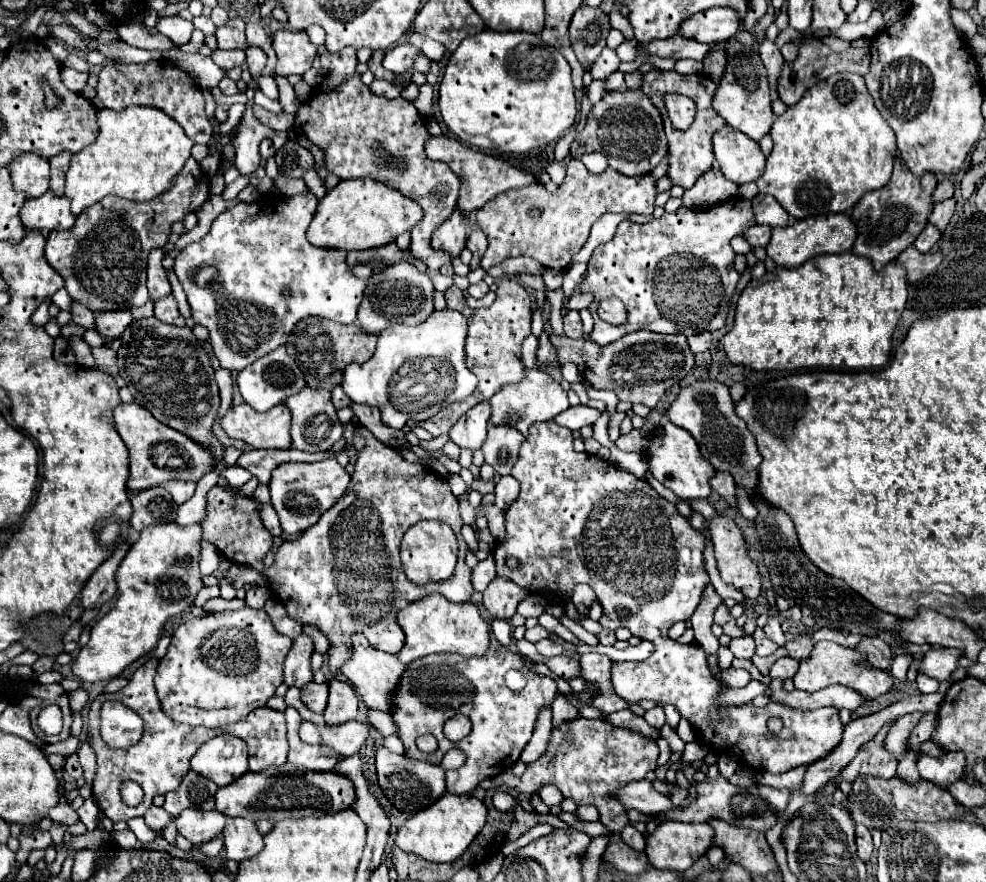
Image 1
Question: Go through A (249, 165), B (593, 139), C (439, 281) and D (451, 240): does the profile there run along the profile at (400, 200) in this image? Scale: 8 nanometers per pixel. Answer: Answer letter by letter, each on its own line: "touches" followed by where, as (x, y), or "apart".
A: apart
B: apart
C: apart
D: apart

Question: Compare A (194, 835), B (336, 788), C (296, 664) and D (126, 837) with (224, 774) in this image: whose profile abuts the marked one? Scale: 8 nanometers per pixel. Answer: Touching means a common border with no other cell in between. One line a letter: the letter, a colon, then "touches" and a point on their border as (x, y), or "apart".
A: apart
B: touches (234, 780)
C: apart
D: apart

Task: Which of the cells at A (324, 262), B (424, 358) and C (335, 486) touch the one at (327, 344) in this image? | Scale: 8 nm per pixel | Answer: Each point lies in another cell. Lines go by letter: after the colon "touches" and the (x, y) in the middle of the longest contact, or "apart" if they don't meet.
A: touches (317, 316)
B: touches (359, 362)
C: apart

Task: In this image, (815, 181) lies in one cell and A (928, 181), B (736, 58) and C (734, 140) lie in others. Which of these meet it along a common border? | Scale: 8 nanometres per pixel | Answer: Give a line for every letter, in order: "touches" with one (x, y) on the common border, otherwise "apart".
A: touches (877, 188)
B: touches (772, 125)
C: touches (764, 170)

